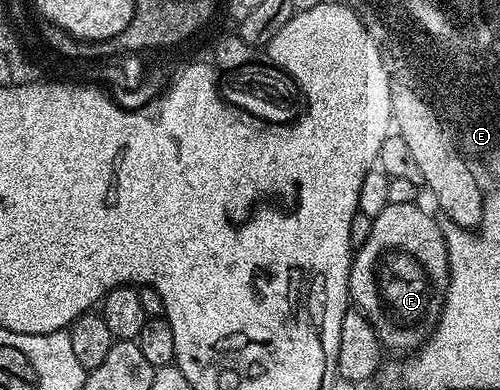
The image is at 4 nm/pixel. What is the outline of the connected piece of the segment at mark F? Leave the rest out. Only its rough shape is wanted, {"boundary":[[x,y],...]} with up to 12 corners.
{"boundary":[[387,205],[354,250],[350,300],[415,349],[443,314],[440,222]]}

